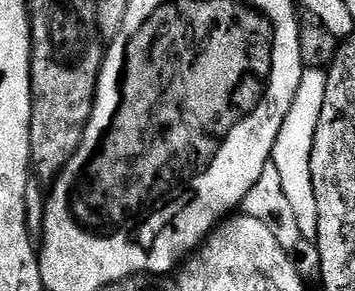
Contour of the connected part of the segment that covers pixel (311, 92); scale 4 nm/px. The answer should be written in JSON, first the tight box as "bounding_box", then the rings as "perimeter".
{"bounding_box":[271,69,327,240],"perimeter":[[[302,69],[299,92],[295,92],[295,100],[291,100],[291,112],[287,112],[287,120],[283,120],[283,128],[279,128],[279,136],[273,145],[271,159],[279,170],[284,195],[287,196],[288,203],[295,212],[299,232],[305,240],[316,239],[319,224],[315,188],[311,176],[311,152],[315,144],[315,132],[319,128],[319,116],[323,112],[323,96],[327,96],[326,71]]]}

